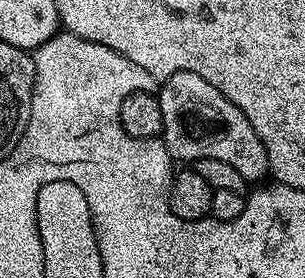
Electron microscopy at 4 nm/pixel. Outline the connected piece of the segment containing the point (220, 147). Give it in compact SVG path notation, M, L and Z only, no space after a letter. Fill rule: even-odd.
M176 71L161 82L156 96L160 103L160 115L162 116L160 140L166 144L166 150L170 152L171 158L175 162L193 163L200 159L220 159L223 163L236 167L236 171L240 171L240 175L248 183L261 182L263 180L261 177L270 173L268 155L260 135L256 135L252 123L248 123L244 111L240 111L240 107L236 107L236 103L229 101L223 93L216 91L216 87L212 87L212 83L208 83L208 79L204 79L192 71Z

